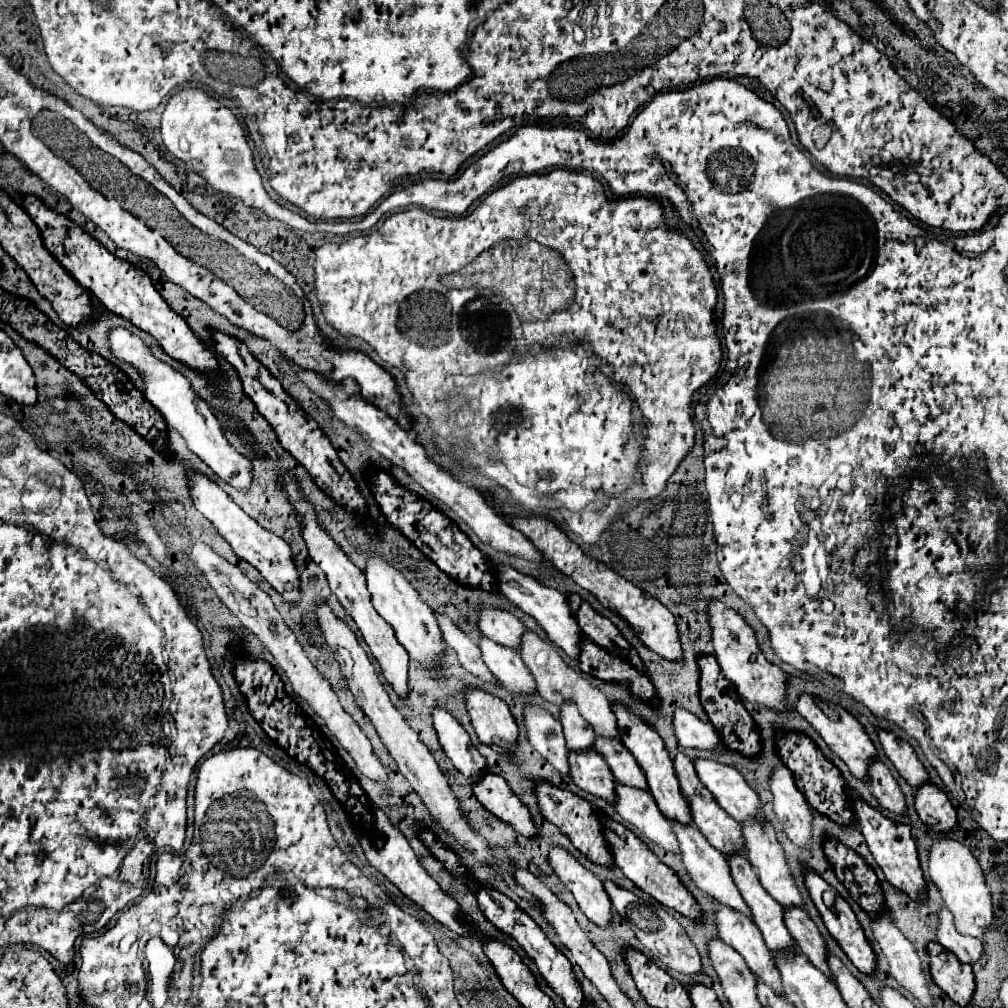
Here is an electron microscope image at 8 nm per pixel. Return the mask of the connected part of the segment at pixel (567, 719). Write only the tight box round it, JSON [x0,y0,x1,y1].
[560,702,596,752]

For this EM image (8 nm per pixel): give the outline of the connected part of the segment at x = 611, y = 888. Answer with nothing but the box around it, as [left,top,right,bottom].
[604,882,630,918]

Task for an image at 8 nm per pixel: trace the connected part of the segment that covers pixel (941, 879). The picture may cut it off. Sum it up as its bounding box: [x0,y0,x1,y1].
[928,838,994,938]

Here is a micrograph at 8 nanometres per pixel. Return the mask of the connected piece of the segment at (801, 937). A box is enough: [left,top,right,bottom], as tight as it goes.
[786,908,830,978]

